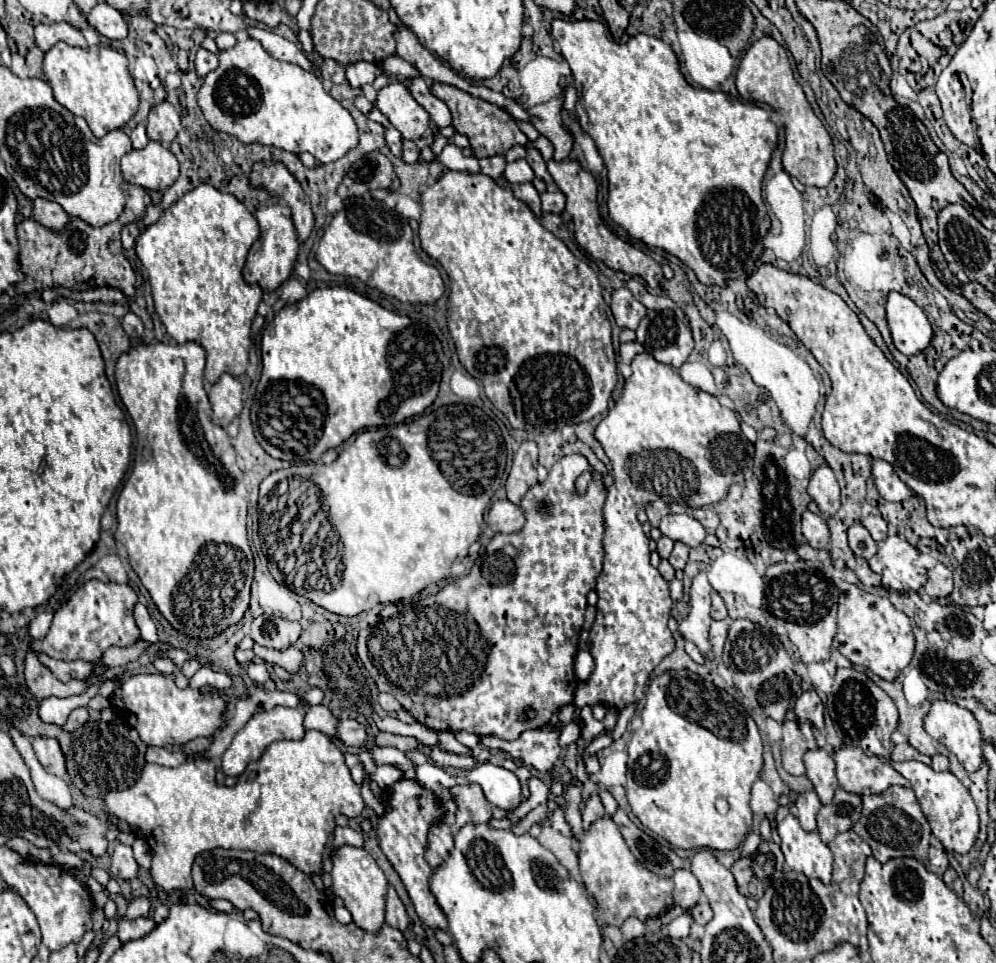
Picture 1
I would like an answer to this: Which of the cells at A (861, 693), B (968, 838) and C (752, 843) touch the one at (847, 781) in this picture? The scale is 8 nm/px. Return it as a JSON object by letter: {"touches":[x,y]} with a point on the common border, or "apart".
{"A":{"touches":[865,752]},"B":{"touches":[905,778]},"C":"apart"}

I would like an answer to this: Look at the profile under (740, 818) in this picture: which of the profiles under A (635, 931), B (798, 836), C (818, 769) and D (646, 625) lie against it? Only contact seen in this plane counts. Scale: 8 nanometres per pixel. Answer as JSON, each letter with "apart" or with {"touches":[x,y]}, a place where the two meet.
{"A":"apart","B":"apart","C":"apart","D":{"touches":[645,690]}}

